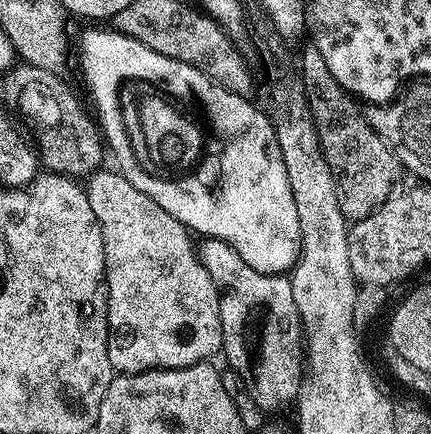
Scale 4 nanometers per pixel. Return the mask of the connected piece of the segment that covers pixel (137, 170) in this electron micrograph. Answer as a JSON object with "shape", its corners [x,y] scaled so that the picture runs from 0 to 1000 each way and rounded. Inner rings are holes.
{"shape":[[[269,62],[190,71],[188,177],[197,184],[197,205],[206,212],[209,228],[216,230],[211,251],[251,350],[271,369],[269,387],[313,431],[323,431],[332,449],[360,459],[360,468],[369,468],[369,477],[378,477],[387,495],[406,495],[406,505],[415,505],[415,514],[425,514],[429,525],[450,539],[469,548],[503,546],[545,578],[555,578],[559,594],[582,615],[592,615],[592,624],[661,634],[677,622],[689,608],[689,592],[698,585],[694,486],[684,477],[684,449],[675,449],[666,385],[657,385],[643,313],[626,263],[617,253],[613,260],[610,253],[594,251],[580,226],[545,219],[545,210],[527,210],[527,200],[471,173],[471,164],[443,154],[443,145],[415,145],[415,136],[369,127],[369,118],[350,118],[341,99],[323,99],[323,90],[299,85]],[[302,182],[341,187],[348,198],[364,203],[367,196],[392,214],[448,214],[450,228],[476,249],[503,318],[487,334],[483,327],[480,350],[452,394],[408,412],[362,408],[332,387],[323,366],[313,366],[313,348],[304,339],[304,320],[295,311],[295,293],[281,263],[281,198]]]}

